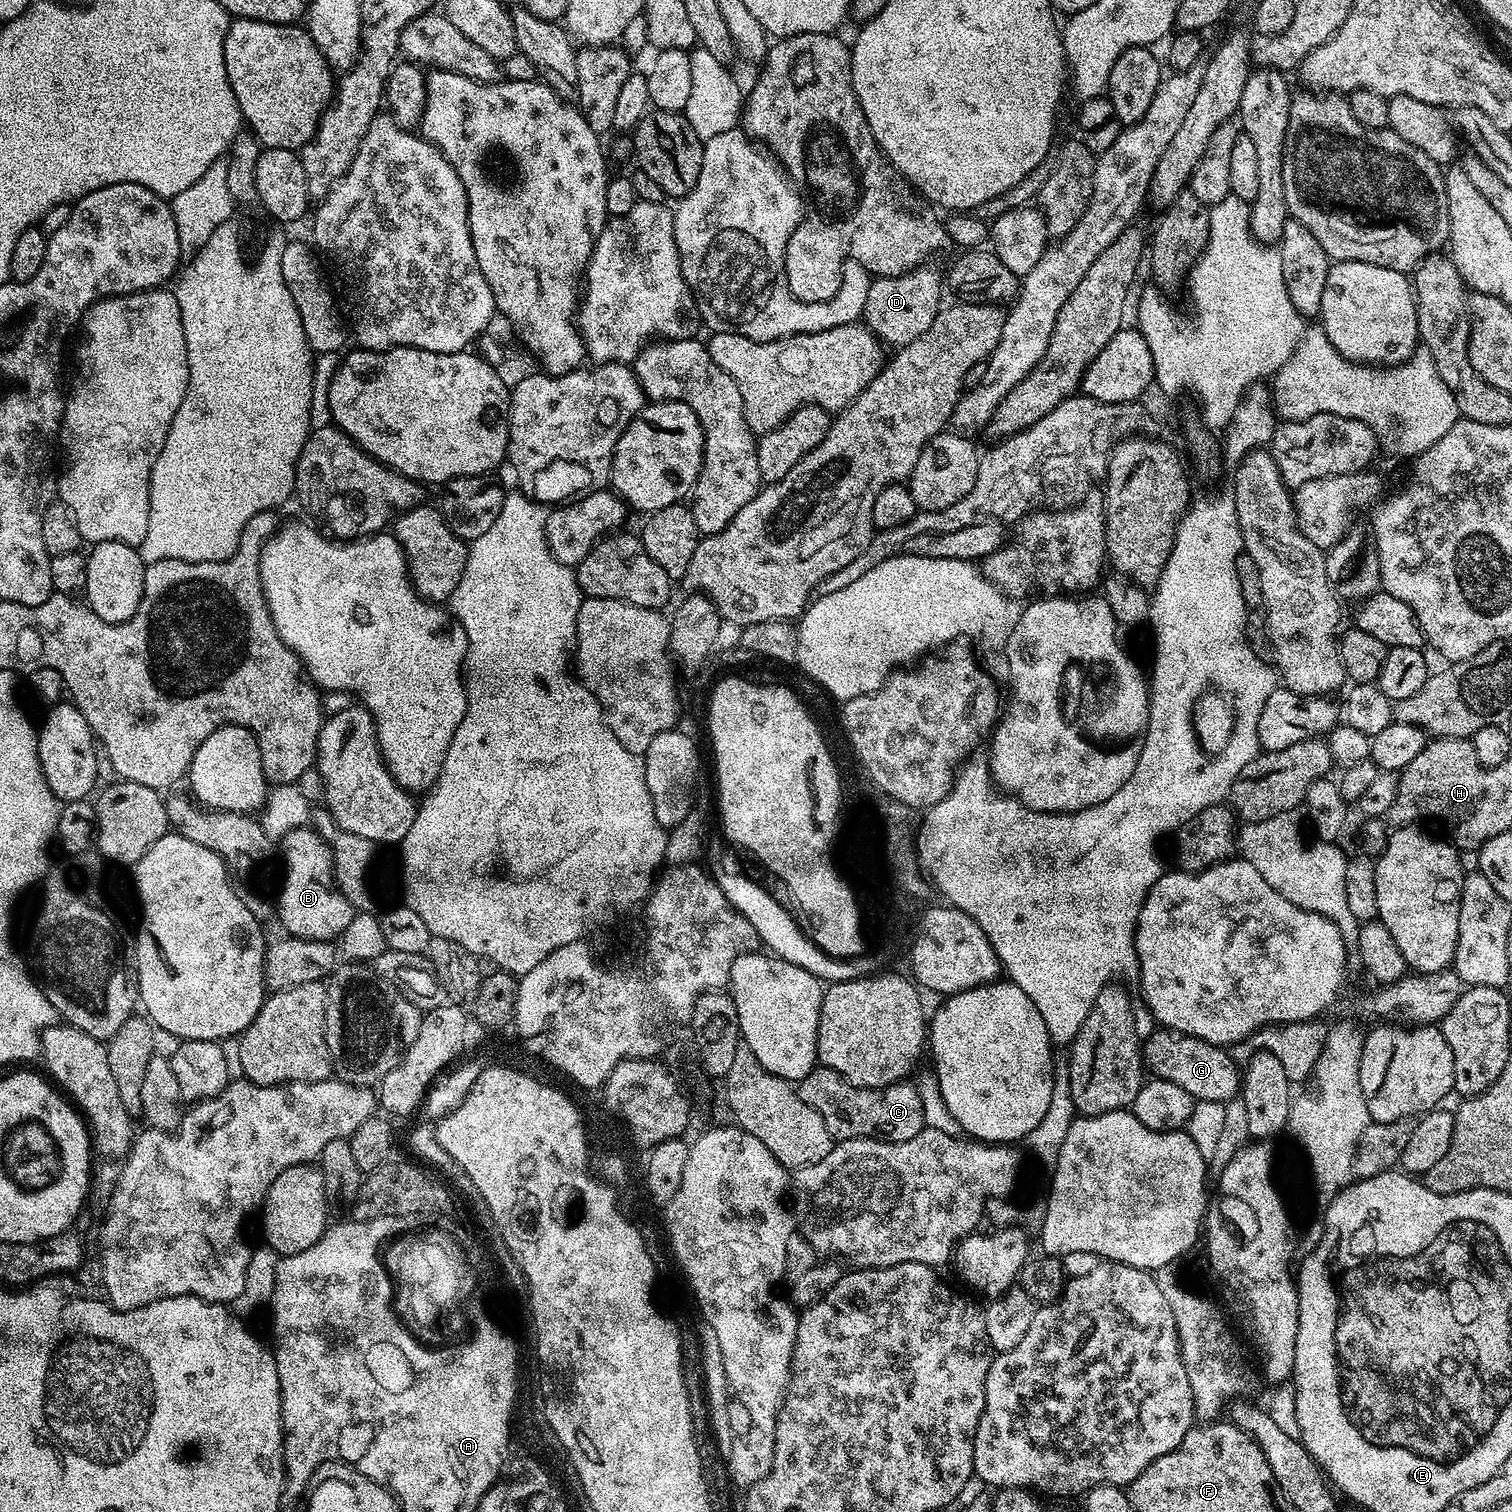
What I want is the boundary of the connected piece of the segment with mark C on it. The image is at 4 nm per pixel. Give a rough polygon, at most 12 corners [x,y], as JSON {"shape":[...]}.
{"shape":[[817,1066],[795,1085],[836,1142],[926,1126],[912,1082],[859,1088]]}

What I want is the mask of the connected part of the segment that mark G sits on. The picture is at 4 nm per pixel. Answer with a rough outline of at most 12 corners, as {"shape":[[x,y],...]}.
{"shape":[[1169,1030],[1142,1044],[1155,1079],[1193,1101],[1237,1099],[1227,1047]]}

